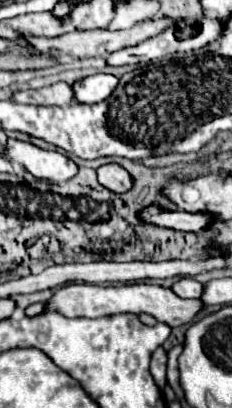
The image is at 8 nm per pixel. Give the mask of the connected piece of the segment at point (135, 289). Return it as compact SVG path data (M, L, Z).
M65 284L45 302L45 312L59 312L67 318L75 318L75 316L101 318L101 316L111 316L111 314L137 314L137 316L151 314L157 322L163 322L167 326L189 324L201 308L203 304L199 300L179 298L169 288L153 286L153 284L123 284L123 286Z

